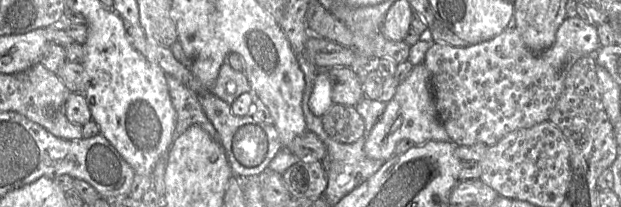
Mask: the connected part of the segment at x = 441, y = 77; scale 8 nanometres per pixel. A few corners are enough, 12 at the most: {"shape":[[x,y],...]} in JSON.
{"shape":[[570,16],[530,51],[511,25],[423,63],[457,146],[548,120],[571,66],[600,48]]}

